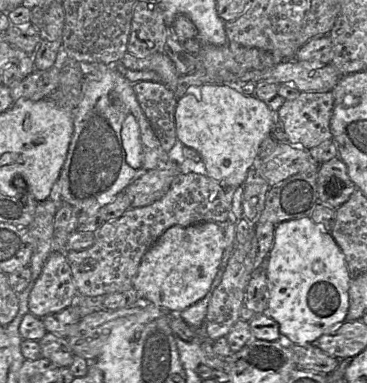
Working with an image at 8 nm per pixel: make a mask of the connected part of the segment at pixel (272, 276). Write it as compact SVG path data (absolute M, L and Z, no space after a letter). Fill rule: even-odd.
M310 216L284 221L275 229L274 243L266 261L269 303L264 314L279 326L280 339L290 345L312 345L322 335L347 321L349 308L349 273L345 256L330 232L315 223Z

